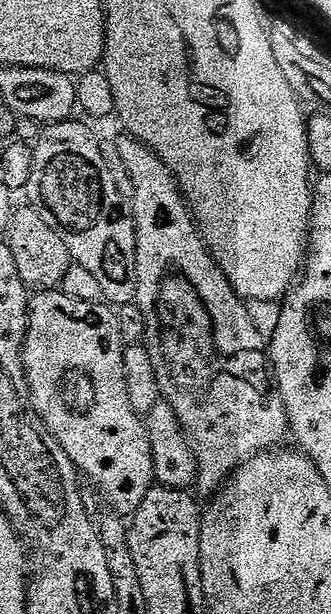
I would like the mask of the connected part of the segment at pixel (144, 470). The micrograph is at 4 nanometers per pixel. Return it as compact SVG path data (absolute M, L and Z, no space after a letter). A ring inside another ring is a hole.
M60 289L42 291L29 300L29 328L25 333L23 358L29 396L59 445L85 475L121 511L132 513L155 485L151 441L142 416L131 409L123 357L127 344L121 340L117 311L104 302L75 300Z

